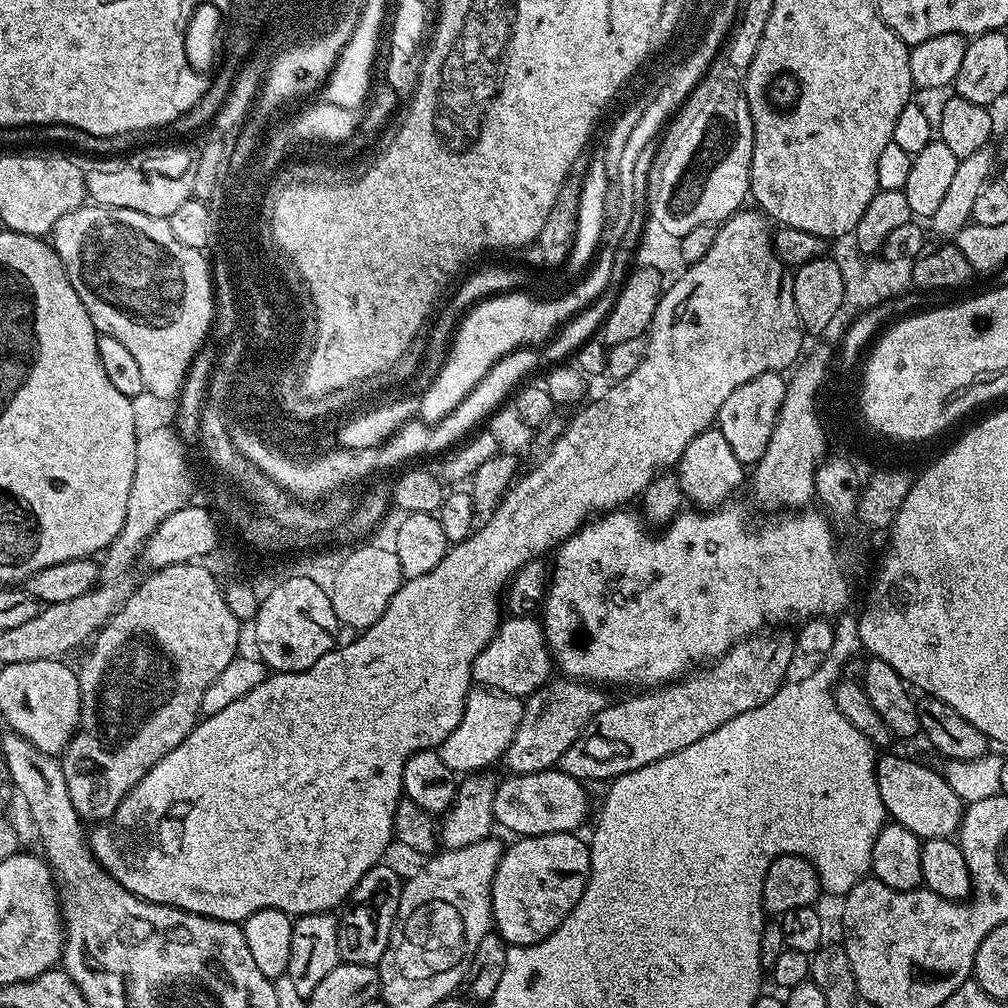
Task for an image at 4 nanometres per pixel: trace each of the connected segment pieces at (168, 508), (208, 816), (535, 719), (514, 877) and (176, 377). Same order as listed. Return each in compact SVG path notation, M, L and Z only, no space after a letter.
M175 427L152 428L149 432L141 431L136 441L136 465L134 466L134 482L130 482L130 498L126 498L126 522L122 522L122 530L118 538L110 547L106 548L99 559L99 583L116 582L118 578L124 576L135 560L144 551L144 544L180 508L189 507L192 495L196 492L196 476L192 473L192 464L188 461L188 452L184 449L185 441Z
M741 210L723 221L716 229L714 246L710 246L706 258L702 258L702 262L687 265L683 269L685 272L669 288L667 285L663 289L652 326L646 333L648 355L642 358L642 362L638 362L638 370L634 370L630 378L622 378L608 386L612 388L606 389L593 404L585 403L579 409L581 412L569 424L563 425L560 435L547 445L545 452L548 453L520 481L517 479L509 487L495 512L485 519L488 521L481 528L479 525L462 543L451 545L442 562L438 562L438 566L434 566L430 574L422 574L413 580L405 579L394 598L390 598L390 606L386 606L382 618L363 629L357 635L360 636L357 640L352 640L349 644L341 643L322 658L318 658L318 662L314 662L314 666L304 672L278 672L268 675L262 686L254 686L250 694L246 694L238 702L230 702L226 710L218 710L218 714L201 719L177 748L170 750L166 758L157 762L124 795L112 817L97 823L93 832L91 829L92 853L96 855L96 861L118 883L130 890L130 894L143 900L174 906L231 924L242 922L250 914L267 908L282 910L287 916L295 918L315 912L332 912L347 901L366 873L385 859L384 851L387 850L388 843L393 843L394 810L402 798L402 770L408 757L427 748L439 749L440 744L446 742L446 738L450 738L454 730L458 730L466 698L474 684L474 658L478 658L480 651L488 645L490 638L494 638L496 629L500 626L502 597L517 570L526 562L543 557L543 552L550 552L563 544L566 538L574 535L590 518L619 509L635 496L637 499L656 475L671 469L668 468L671 464L672 467L679 465L686 446L690 446L690 442L699 432L705 432L716 424L716 415L722 410L722 402L726 402L726 398L730 398L730 394L734 394L738 386L750 382L750 378L758 378L758 374L783 373L784 368L791 369L801 359L800 347L804 344L806 333L800 326L798 310L794 306L789 269L774 250L774 232L768 217L759 210L748 211Z
M559 679L543 684L524 700L524 713L518 722L518 730L502 757L502 764L509 768L509 773L521 776L557 767L562 754L574 746L578 734L582 734L589 722L608 707L610 700L604 697L603 687L583 680Z
M563 832L562 834L542 834L541 836L521 836L519 838L513 839L514 842L512 845L509 843L507 847L505 847L503 854L500 855L498 870L494 874L494 882L492 883L492 923L494 925L495 931L499 932L500 937L503 938L505 944L509 946L530 946L531 944L542 942L550 934L554 934L554 930L558 930L558 926L570 914L570 910L574 910L574 906L578 902L578 898L582 898L582 890L586 890L586 882L590 878L590 854L588 853L589 845L585 843L585 841L583 844L583 842L579 840L580 838L581 837L574 832Z
M91 202L85 203L82 208L70 210L70 214L63 216L50 233L50 243L66 270L70 286L74 286L78 298L82 298L82 306L86 306L86 314L90 314L90 322L94 322L97 333L101 336L118 338L118 342L122 342L122 346L126 346L126 350L130 350L132 357L138 361L145 393L149 397L151 395L157 396L160 400L170 398L172 400L180 396L188 368L191 366L192 360L195 359L197 352L205 346L205 341L208 340L209 333L212 331L215 298L213 296L212 269L209 257L207 255L204 257L205 253L194 246L182 246L182 242L178 242L177 236L170 230L170 222L163 216L142 214L142 210L107 208Z

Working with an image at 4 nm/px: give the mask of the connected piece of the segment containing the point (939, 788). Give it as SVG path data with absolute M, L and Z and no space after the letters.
M881 755L876 761L878 790L882 794L884 811L895 823L906 826L921 841L934 838L952 838L959 833L960 819L964 817L965 805L950 790L946 778L939 771L927 768L916 760L904 756Z

